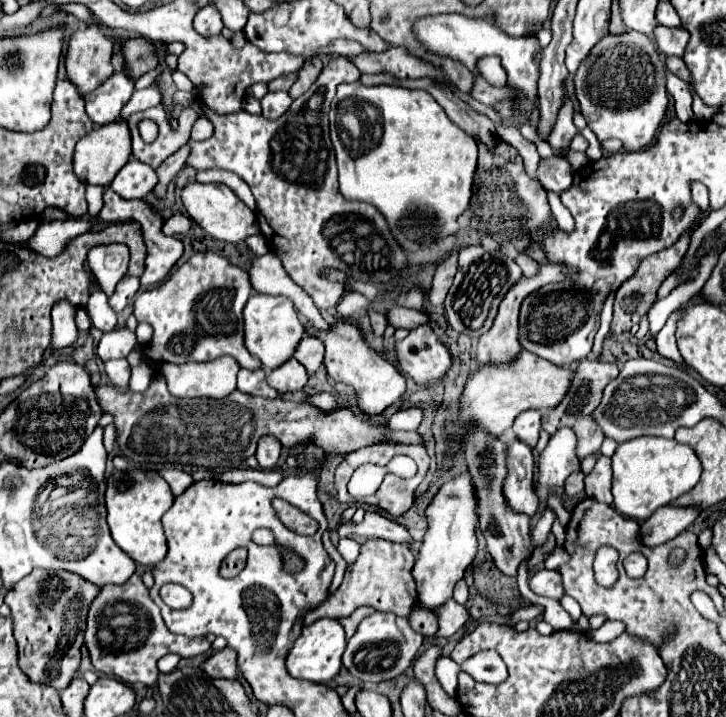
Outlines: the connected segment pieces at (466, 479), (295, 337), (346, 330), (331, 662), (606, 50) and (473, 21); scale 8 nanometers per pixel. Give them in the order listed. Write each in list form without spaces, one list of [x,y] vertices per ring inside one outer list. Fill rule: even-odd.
[[[468,472],[448,480],[438,490],[434,500],[426,508],[426,520],[428,520],[428,532],[422,540],[422,548],[412,574],[418,586],[420,602],[424,604],[426,610],[432,610],[452,598],[456,582],[464,576],[464,570],[472,564],[478,550],[478,540],[476,540],[478,500]]]
[[[252,294],[244,308],[244,342],[252,356],[256,356],[268,370],[282,366],[292,358],[306,328],[294,310],[294,304],[286,296]]]
[[[338,322],[332,326],[330,332],[314,332],[318,338],[322,338],[324,346],[326,346],[326,356],[324,356],[324,364],[328,368],[328,376],[334,382],[344,382],[350,384],[356,392],[356,402],[358,408],[362,412],[364,418],[372,418],[382,414],[388,406],[392,406],[394,402],[398,402],[404,392],[406,392],[406,380],[404,376],[398,372],[398,368],[394,368],[390,362],[386,362],[384,358],[380,358],[360,336],[358,328],[350,322]]]
[[[316,620],[310,626],[304,626],[302,636],[294,642],[288,658],[286,658],[286,666],[288,672],[294,678],[302,678],[302,680],[310,680],[310,682],[330,682],[342,668],[342,654],[346,648],[346,632],[342,628],[342,624],[338,620]]]
[[[626,30],[624,34],[606,34],[574,74],[576,98],[598,140],[620,138],[626,150],[640,150],[654,142],[656,130],[668,110],[666,68],[658,60],[658,48],[646,34]]]
[[[436,14],[436,16],[424,16],[418,18],[414,22],[412,28],[416,40],[424,46],[426,52],[436,54],[436,56],[444,56],[444,58],[452,58],[460,64],[464,64],[474,76],[480,76],[478,72],[478,60],[484,56],[498,56],[502,62],[502,68],[508,74],[508,84],[510,88],[518,90],[518,94],[522,94],[522,110],[518,110],[518,114],[510,114],[510,106],[506,106],[506,102],[500,102],[498,106],[494,106],[494,110],[502,116],[502,126],[514,126],[518,128],[520,124],[528,124],[530,122],[530,110],[534,110],[534,102],[536,102],[536,82],[538,82],[538,74],[540,70],[536,68],[536,52],[542,52],[542,46],[538,42],[536,36],[510,36],[506,34],[494,20],[494,16],[486,16],[486,18],[466,18],[464,14]]]

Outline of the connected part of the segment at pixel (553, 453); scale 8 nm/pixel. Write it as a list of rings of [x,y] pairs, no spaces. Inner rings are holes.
[[[570,428],[558,430],[546,450],[540,454],[540,466],[538,466],[538,496],[540,496],[540,508],[546,508],[546,498],[548,494],[556,493],[566,510],[574,509],[574,505],[568,503],[565,499],[564,480],[580,470],[580,460],[574,454],[576,446],[576,436]]]

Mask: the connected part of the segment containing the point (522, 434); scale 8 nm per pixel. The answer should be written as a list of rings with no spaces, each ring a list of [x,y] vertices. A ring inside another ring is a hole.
[[[526,410],[526,412],[522,412],[522,414],[514,420],[514,426],[512,426],[514,434],[516,434],[522,442],[526,442],[528,446],[532,446],[532,448],[536,446],[538,436],[540,436],[540,418],[542,418],[540,410]]]

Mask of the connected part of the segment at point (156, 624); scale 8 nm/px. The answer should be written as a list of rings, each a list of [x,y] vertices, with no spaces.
[[[130,576],[128,582],[120,586],[102,586],[98,596],[94,598],[94,604],[90,604],[88,618],[86,618],[86,634],[84,644],[88,648],[90,660],[94,670],[116,676],[124,682],[140,682],[144,686],[154,686],[158,680],[156,662],[172,652],[180,652],[184,658],[192,658],[198,654],[206,654],[210,650],[210,644],[206,638],[186,638],[186,636],[174,636],[162,616],[160,608],[154,604],[154,600],[148,594],[148,588],[144,586],[140,576]]]

